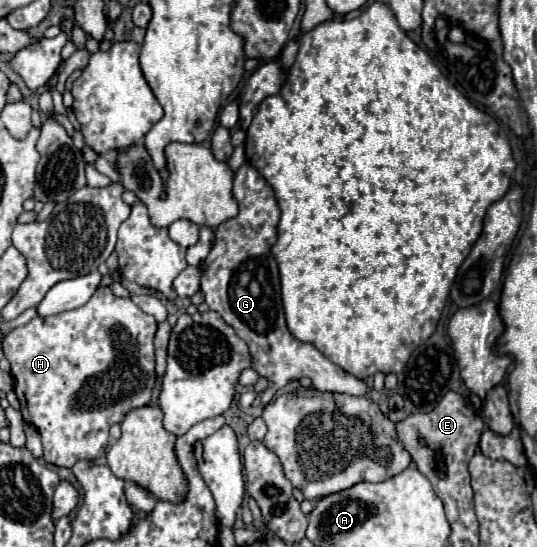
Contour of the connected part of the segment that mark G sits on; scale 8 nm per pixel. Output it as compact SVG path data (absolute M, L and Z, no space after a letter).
M243 164L233 182L233 196L239 202L239 214L227 222L223 222L215 230L215 244L205 260L205 270L201 274L201 290L205 294L205 302L209 304L211 310L219 312L227 324L235 328L235 332L247 342L253 358L253 370L259 372L259 376L267 378L275 388L287 386L291 380L299 378L311 378L313 386L321 392L341 392L341 394L351 394L351 396L369 396L371 386L365 380L359 380L351 374L347 374L343 368L335 366L331 360L327 360L313 344L309 342L299 342L285 324L285 314L283 314L283 304L281 304L281 286L279 286L279 272L277 272L277 262L271 256L271 246L277 242L277 224L281 218L281 210L277 206L277 198L269 182L251 166Z

